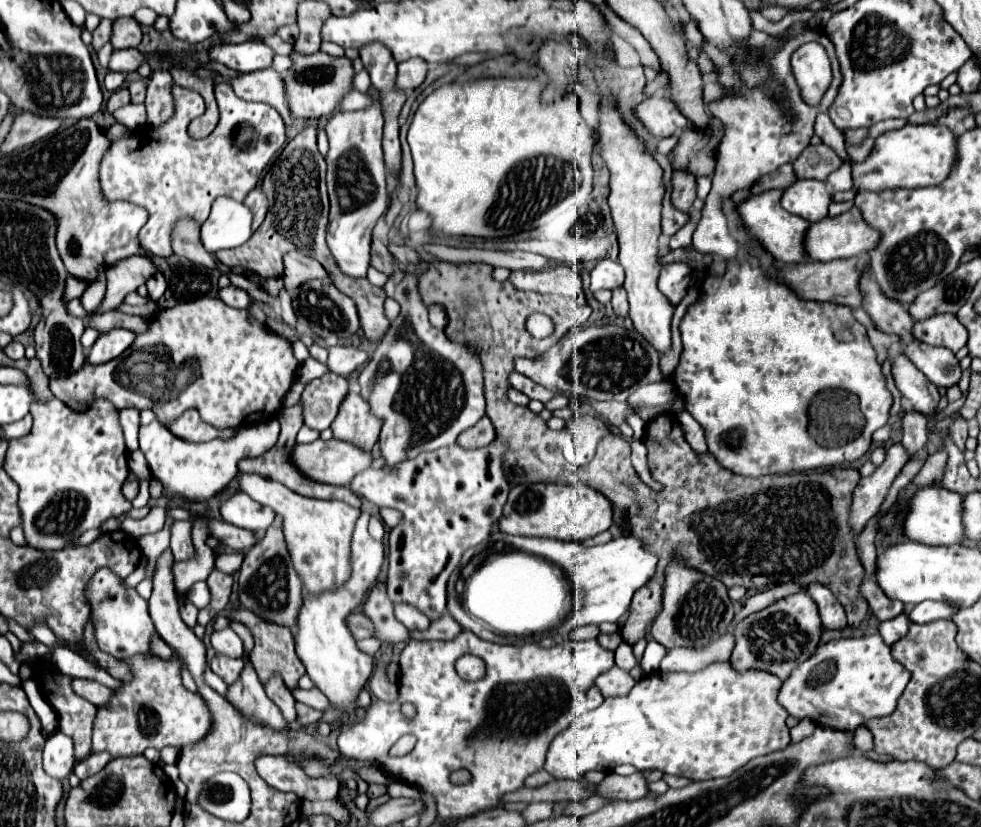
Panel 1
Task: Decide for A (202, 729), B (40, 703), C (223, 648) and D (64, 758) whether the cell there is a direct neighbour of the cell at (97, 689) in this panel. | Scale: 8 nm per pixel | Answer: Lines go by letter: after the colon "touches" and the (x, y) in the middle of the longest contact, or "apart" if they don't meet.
A: touches (108, 700)
B: apart
C: apart
D: apart

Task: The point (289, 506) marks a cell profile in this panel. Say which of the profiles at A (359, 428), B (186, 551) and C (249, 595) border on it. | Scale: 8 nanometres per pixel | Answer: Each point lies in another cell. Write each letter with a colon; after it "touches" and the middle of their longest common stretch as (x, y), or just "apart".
A: apart
B: apart
C: touches (292, 564)

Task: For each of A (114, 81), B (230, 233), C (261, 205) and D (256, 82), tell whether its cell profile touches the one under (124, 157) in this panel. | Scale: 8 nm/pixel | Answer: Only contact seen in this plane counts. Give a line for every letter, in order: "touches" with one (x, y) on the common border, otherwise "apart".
A: apart
B: touches (215, 199)
C: touches (247, 194)
D: touches (257, 101)

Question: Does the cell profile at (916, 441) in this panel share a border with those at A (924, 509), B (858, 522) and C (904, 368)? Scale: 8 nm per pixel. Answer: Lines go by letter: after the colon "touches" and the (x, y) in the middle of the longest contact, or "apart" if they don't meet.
A: apart
B: touches (905, 449)
C: touches (920, 412)

